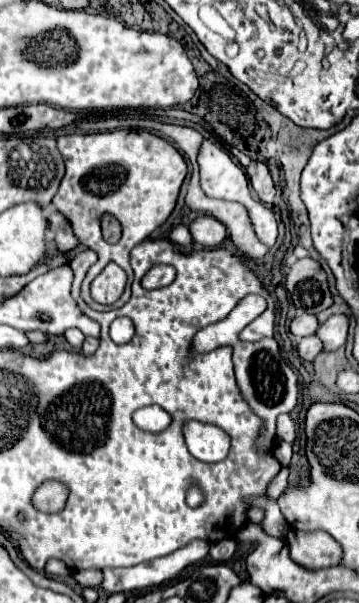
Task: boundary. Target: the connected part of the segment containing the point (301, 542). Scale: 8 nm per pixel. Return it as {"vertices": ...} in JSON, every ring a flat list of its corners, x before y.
{"vertices":[[291,527,285,535,285,541,289,543,291,559,307,569,341,565,341,559,343,559,341,545,323,531,307,533]]}

